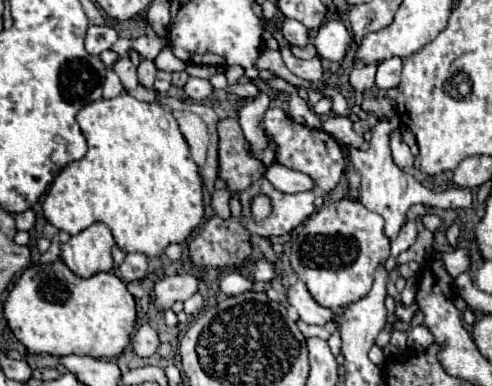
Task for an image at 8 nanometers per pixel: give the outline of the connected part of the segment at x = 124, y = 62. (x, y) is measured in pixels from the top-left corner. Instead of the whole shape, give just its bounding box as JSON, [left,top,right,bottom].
[112,57,138,91]

